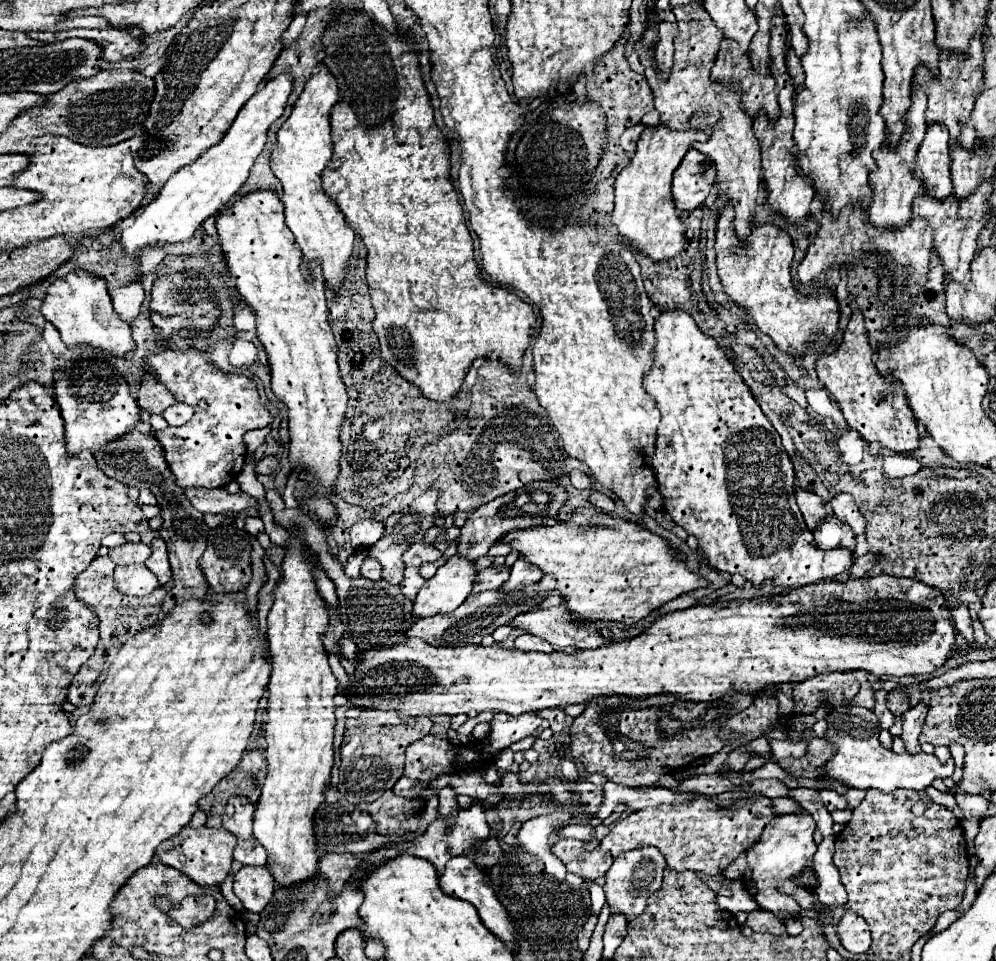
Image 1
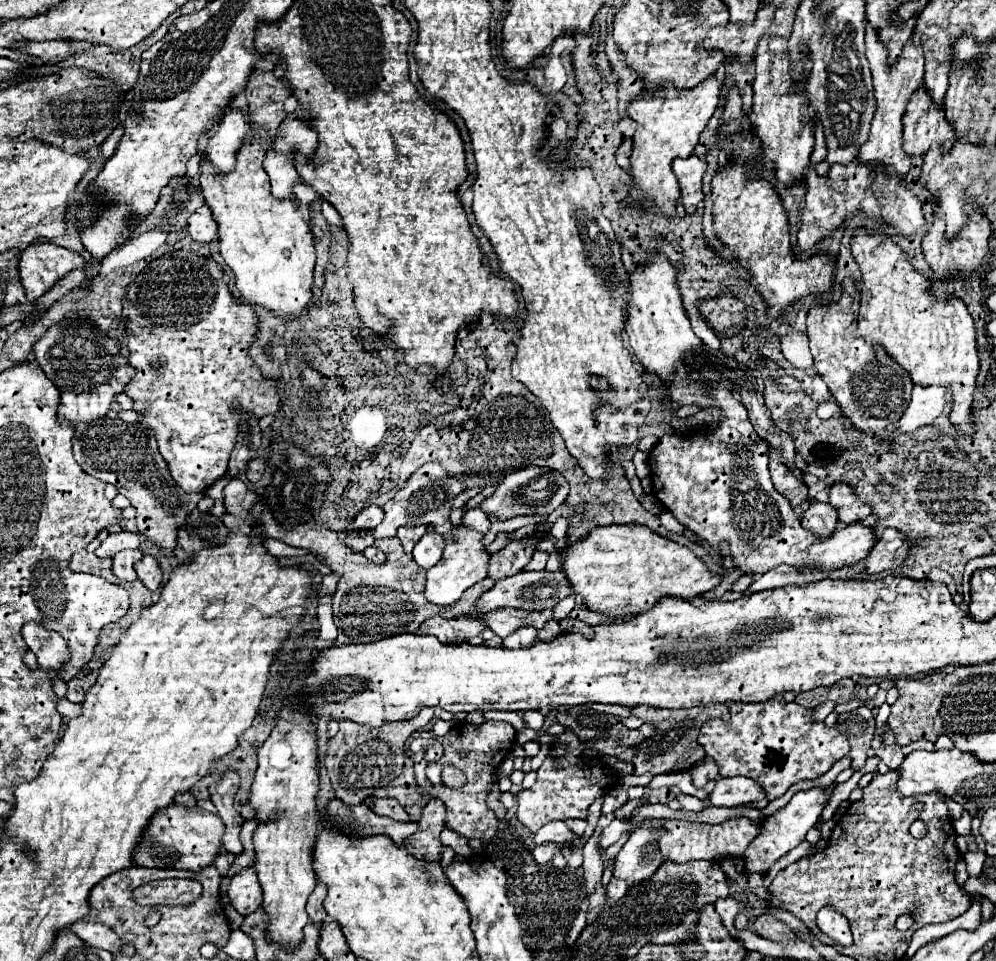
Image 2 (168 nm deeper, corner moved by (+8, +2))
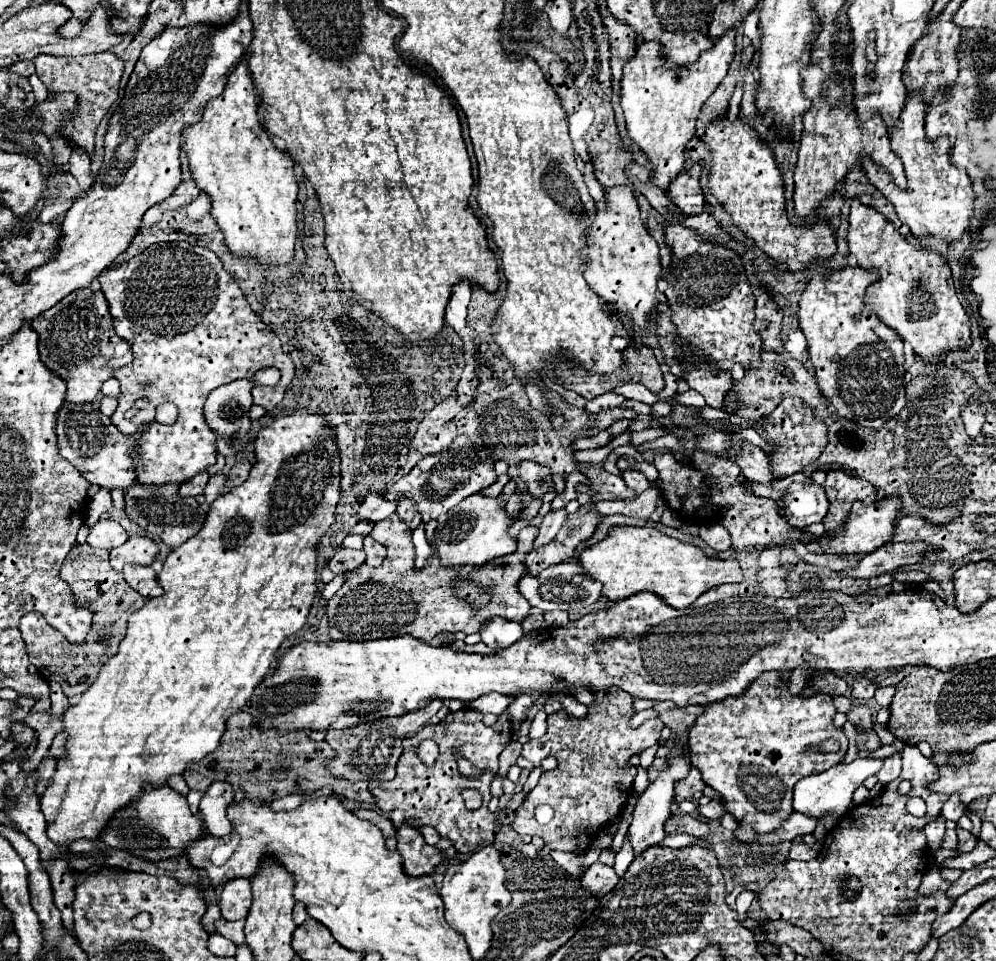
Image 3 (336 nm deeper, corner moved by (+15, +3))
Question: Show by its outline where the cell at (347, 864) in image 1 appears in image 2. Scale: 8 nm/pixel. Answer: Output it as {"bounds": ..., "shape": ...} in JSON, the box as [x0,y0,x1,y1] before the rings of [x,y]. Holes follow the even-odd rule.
{"bounds":[306,882,328,922],"shape":[[[318,882],[318,886],[314,888],[314,892],[310,894],[308,898],[308,904],[306,904],[306,912],[310,916],[310,922],[324,922],[328,918],[322,902],[326,898],[326,886]]]}

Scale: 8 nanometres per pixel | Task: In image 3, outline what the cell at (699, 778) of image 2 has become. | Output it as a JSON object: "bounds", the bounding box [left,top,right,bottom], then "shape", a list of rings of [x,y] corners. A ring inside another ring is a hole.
{"bounds":[675,766,706,799],"shape":[[[691,766],[688,776],[685,779],[677,781],[675,793],[681,799],[691,799],[696,792],[702,792],[706,784],[702,779],[700,771]]]}

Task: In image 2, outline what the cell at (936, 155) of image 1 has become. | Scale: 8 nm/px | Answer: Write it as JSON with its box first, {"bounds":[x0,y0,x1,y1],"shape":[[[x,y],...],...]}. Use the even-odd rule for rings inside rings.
{"bounds":[904,86,956,156],"shape":[[[920,86],[912,98],[908,100],[908,106],[906,106],[906,114],[904,114],[904,150],[910,154],[910,156],[916,156],[916,154],[926,154],[930,150],[932,144],[944,144],[944,150],[948,150],[956,140],[956,134],[954,134],[954,128],[952,124],[948,122],[946,114],[944,114],[944,106],[938,106],[932,102],[928,90],[924,86]]]}

